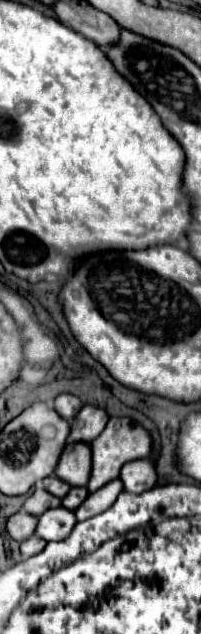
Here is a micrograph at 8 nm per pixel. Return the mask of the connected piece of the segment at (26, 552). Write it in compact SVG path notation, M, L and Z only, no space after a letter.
M31 536L31 538L27 538L23 544L21 544L21 554L23 554L23 558L31 558L31 556L35 556L35 554L39 554L43 548L45 548L45 540L41 540L39 536Z

